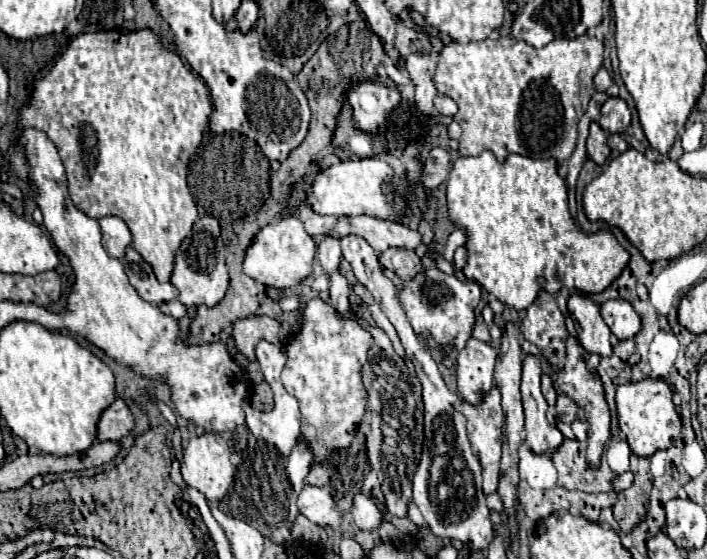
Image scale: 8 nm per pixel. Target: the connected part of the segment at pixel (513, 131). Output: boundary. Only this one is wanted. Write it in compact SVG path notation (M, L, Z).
M511 35L507 37L499 37L497 41L493 39L483 39L483 41L469 41L465 45L461 43L449 43L441 49L439 53L439 63L437 63L437 69L435 69L435 75L433 75L433 83L437 87L439 93L445 93L449 95L457 105L459 105L459 111L453 115L453 119L461 125L463 129L463 135L459 139L459 149L457 149L457 155L459 157L475 157L479 153L483 153L483 147L493 151L495 157L499 161L503 161L507 155L511 153L519 153L519 155L525 155L525 157L555 157L559 161L559 165L563 165L573 149L575 149L575 141L577 141L577 123L581 119L581 115L585 113L587 109L587 103L591 99L591 93L595 93L595 85L593 85L593 77L595 73L599 71L599 67L603 65L603 43L597 39L597 37L591 37L591 35L581 35L581 37L575 37L575 39L555 39L551 41L549 45L541 47L541 49L535 49L531 45L527 45L525 41L517 41L513 39Z

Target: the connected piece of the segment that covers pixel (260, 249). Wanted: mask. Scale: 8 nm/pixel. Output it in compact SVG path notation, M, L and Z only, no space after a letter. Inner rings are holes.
M281 217L257 233L251 247L247 249L243 271L267 287L277 287L285 291L299 285L307 275L311 275L315 251L317 251L317 245L303 229L303 223L299 221L299 217Z

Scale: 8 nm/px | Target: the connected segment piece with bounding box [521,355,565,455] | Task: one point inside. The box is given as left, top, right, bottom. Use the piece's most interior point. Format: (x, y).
(541, 434)

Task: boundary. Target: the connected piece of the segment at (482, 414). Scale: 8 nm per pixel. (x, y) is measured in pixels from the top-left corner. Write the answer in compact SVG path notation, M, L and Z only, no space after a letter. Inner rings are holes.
M493 387L487 397L483 397L483 405L479 409L471 409L471 405L459 405L459 411L467 417L467 433L473 447L473 455L479 459L483 469L483 491L495 493L499 479L499 461L501 461L501 397L499 389Z

